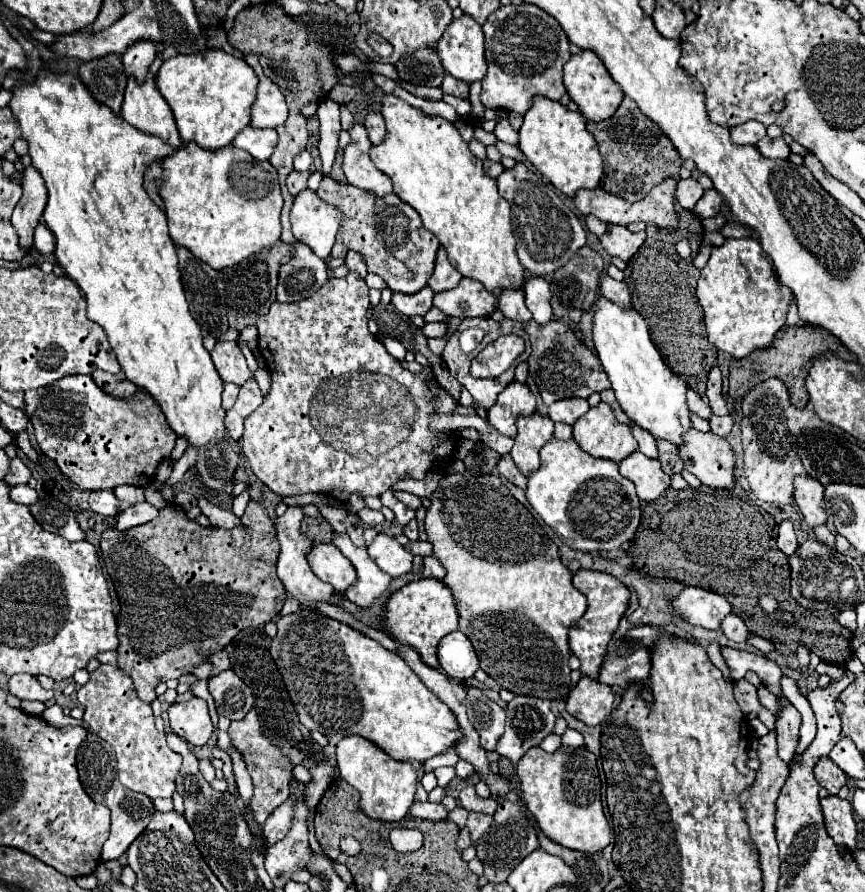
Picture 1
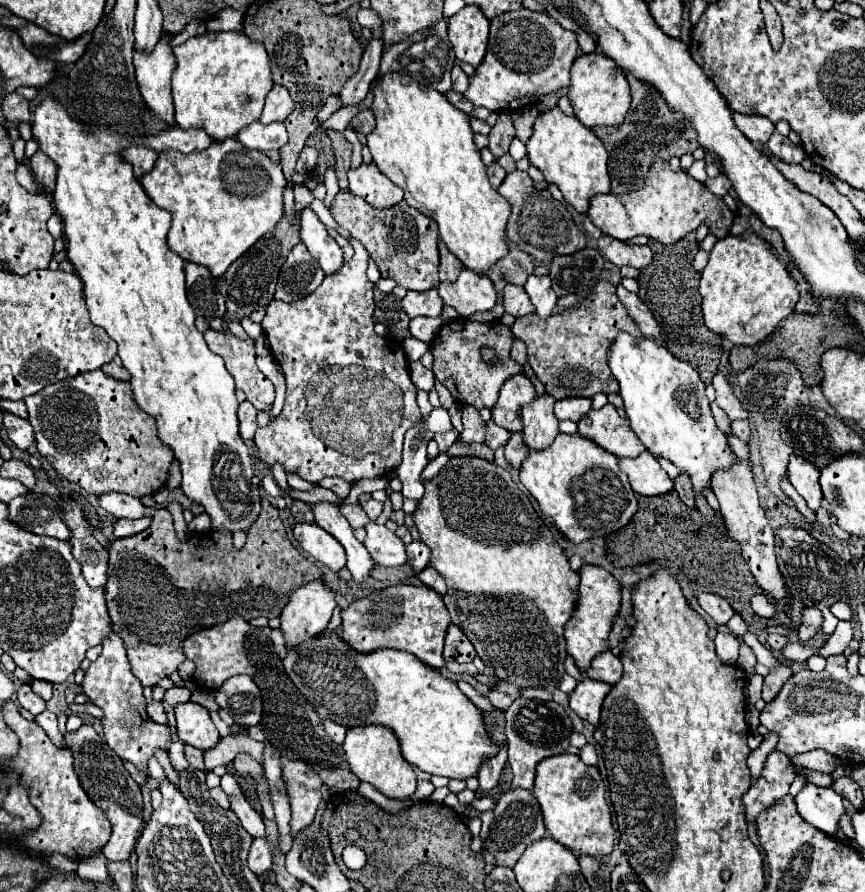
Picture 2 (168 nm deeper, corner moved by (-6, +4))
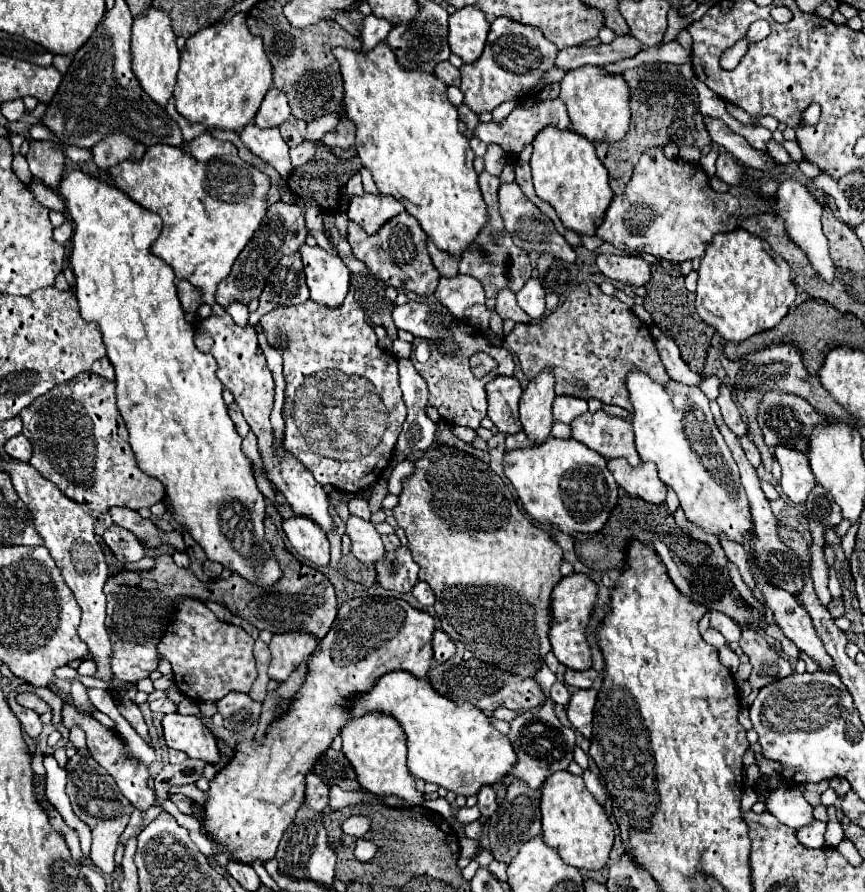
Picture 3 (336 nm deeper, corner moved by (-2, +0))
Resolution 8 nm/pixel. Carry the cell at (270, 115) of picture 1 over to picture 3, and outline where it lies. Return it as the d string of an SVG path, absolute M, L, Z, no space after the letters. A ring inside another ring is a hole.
M271 87L255 115L255 125L259 125L261 129L267 127L279 127L283 121L287 121L287 117L291 115L287 97L283 95L283 91Z

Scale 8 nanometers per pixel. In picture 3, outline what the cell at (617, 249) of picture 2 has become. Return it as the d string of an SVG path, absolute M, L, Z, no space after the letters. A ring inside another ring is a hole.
M599 255L597 257L599 271L619 283L643 287L651 281L651 267L641 257L627 255Z

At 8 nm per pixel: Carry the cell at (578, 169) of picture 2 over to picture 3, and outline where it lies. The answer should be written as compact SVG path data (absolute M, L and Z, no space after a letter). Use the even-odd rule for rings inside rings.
M549 127L535 137L533 157L529 163L533 169L537 197L547 201L557 211L567 229L579 235L595 235L613 199L613 191L609 187L607 169L595 155L593 143L573 131L559 131Z

